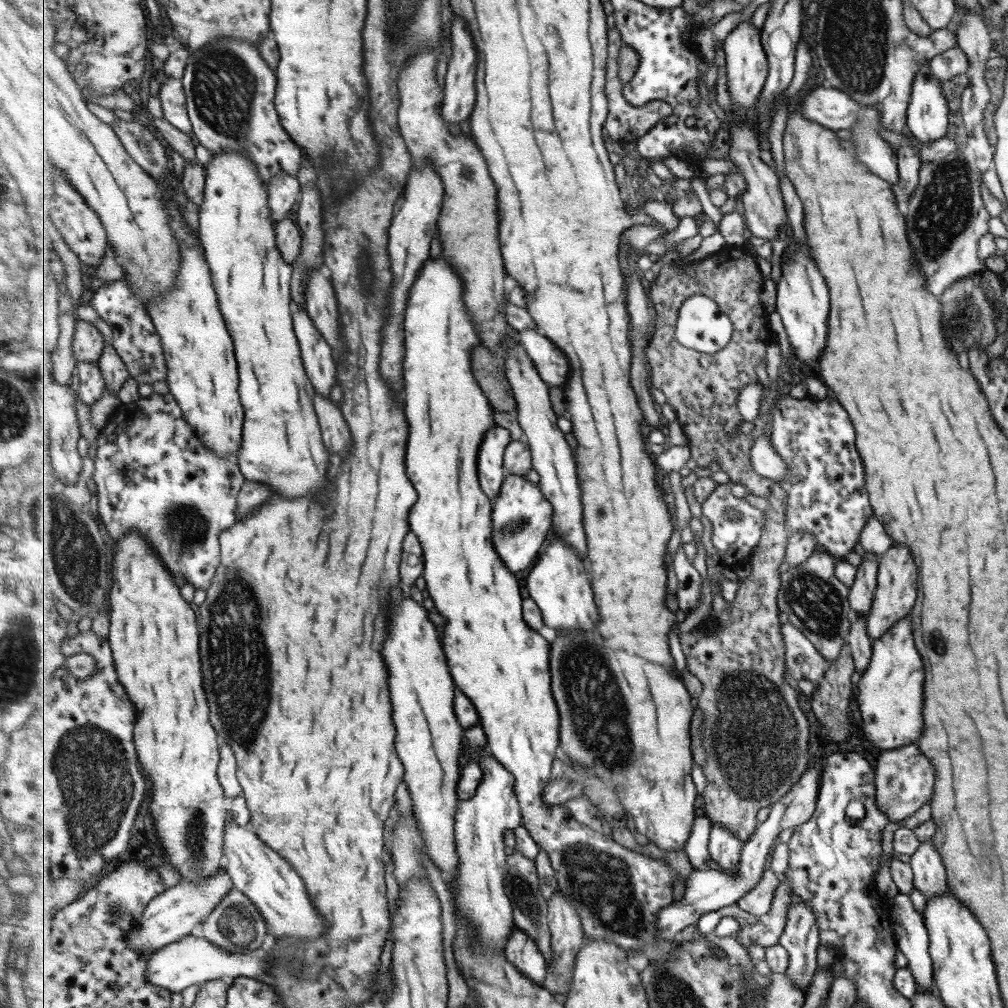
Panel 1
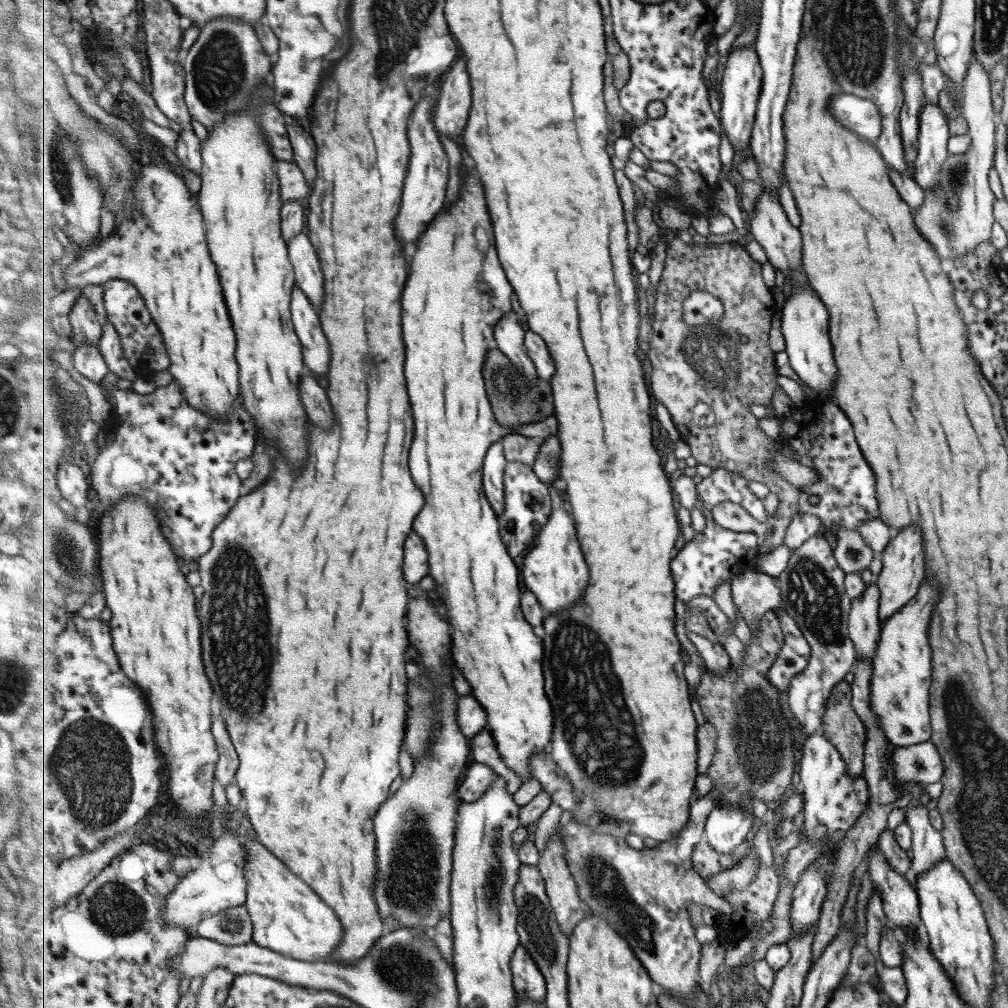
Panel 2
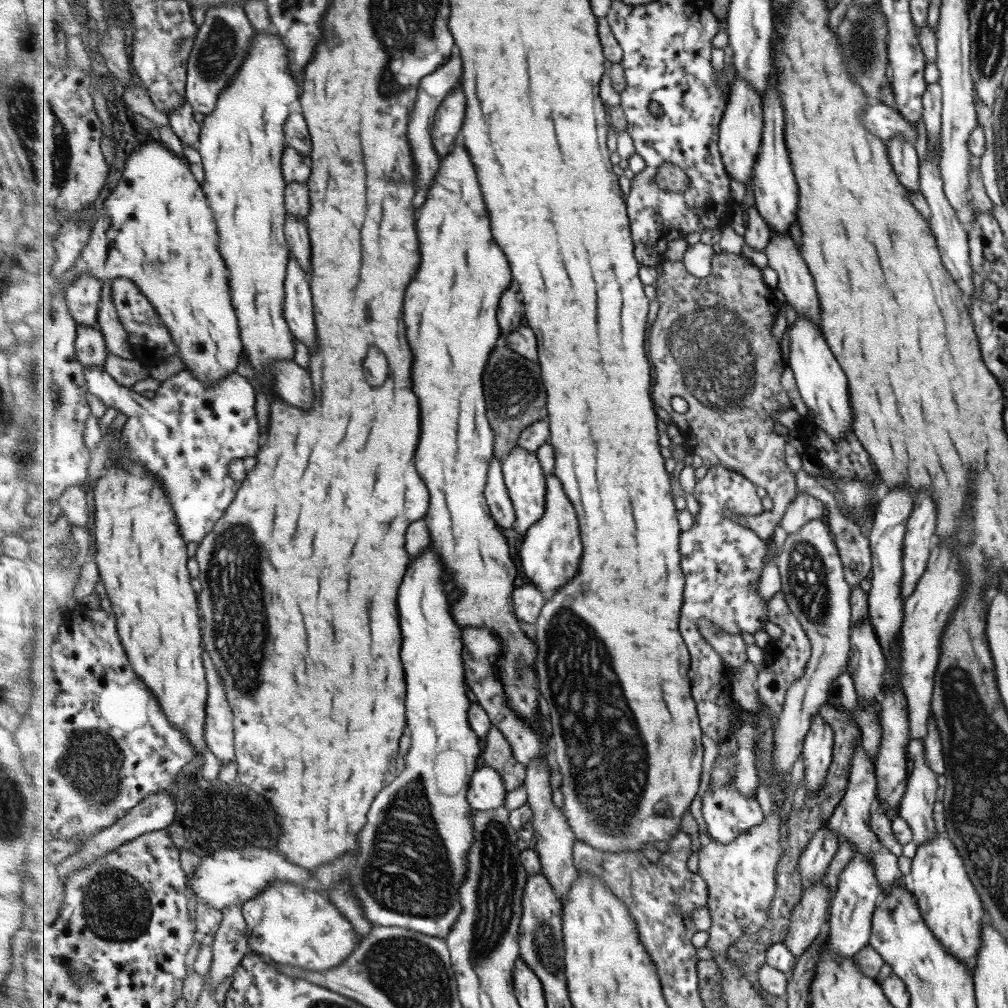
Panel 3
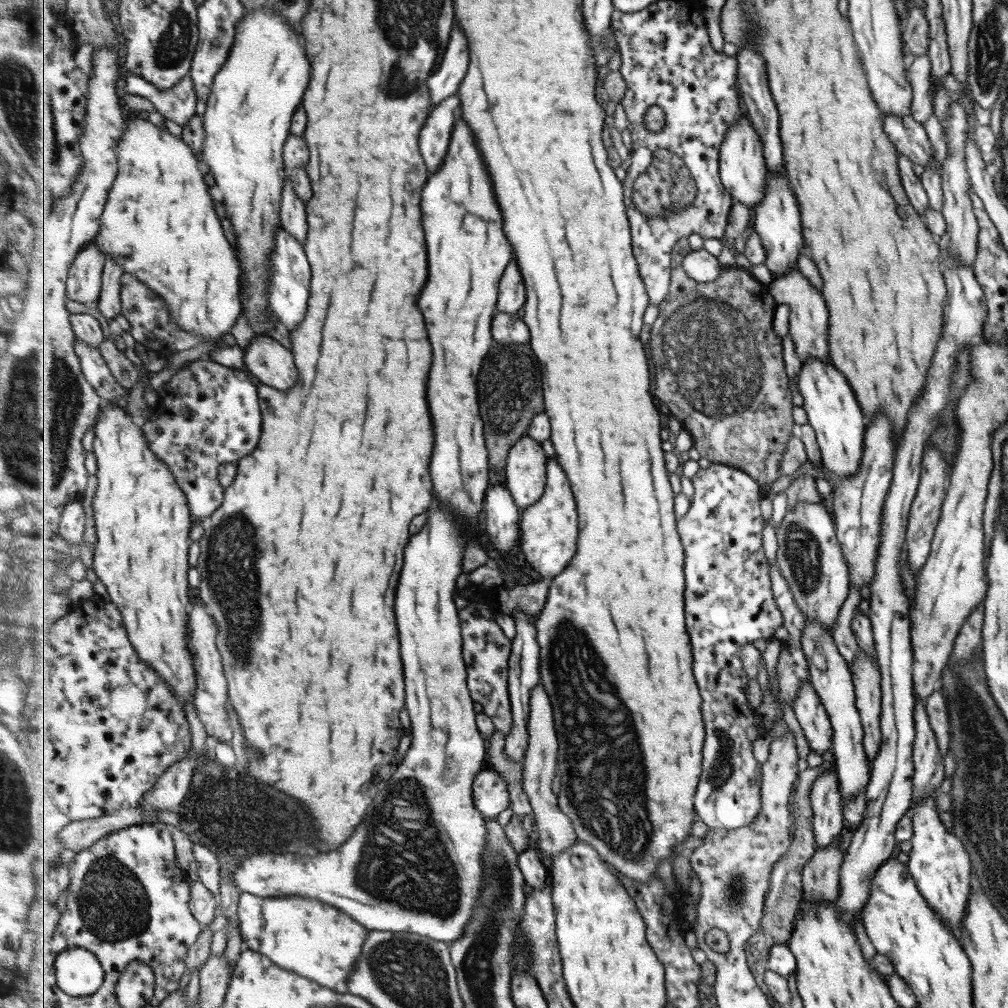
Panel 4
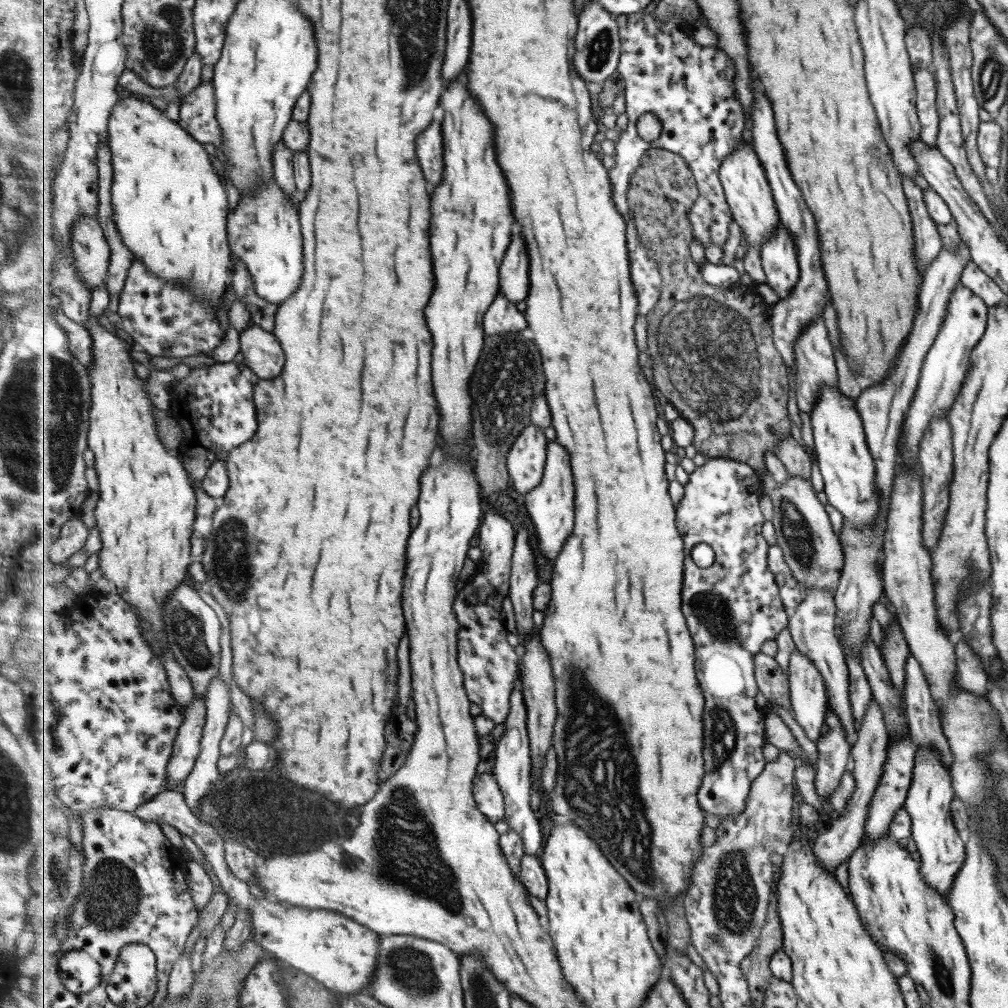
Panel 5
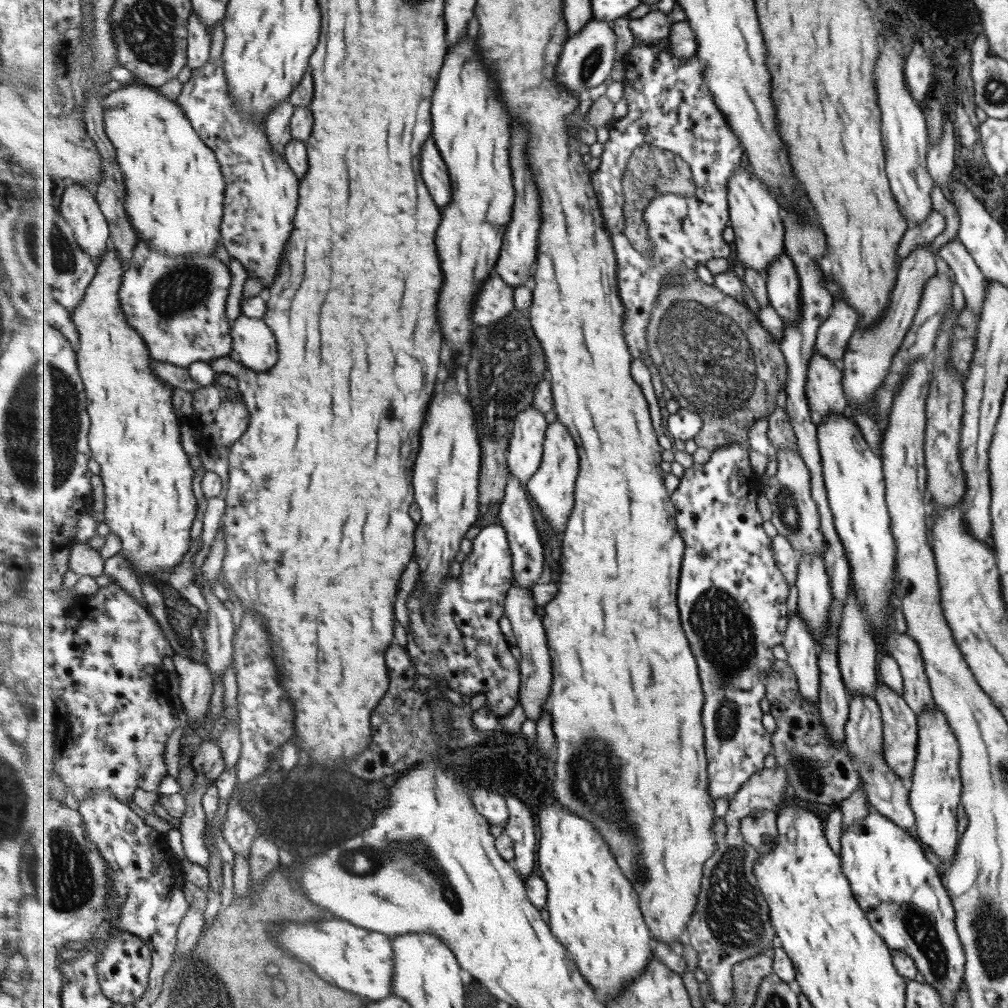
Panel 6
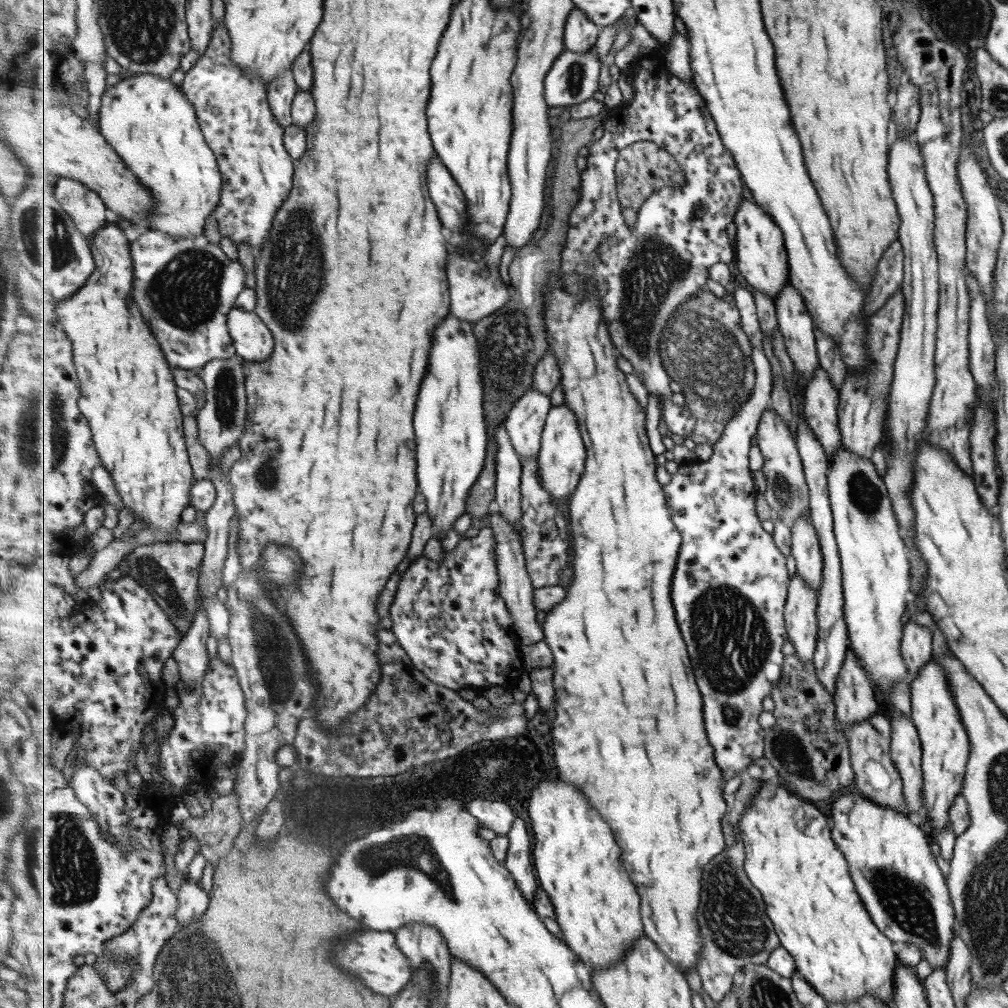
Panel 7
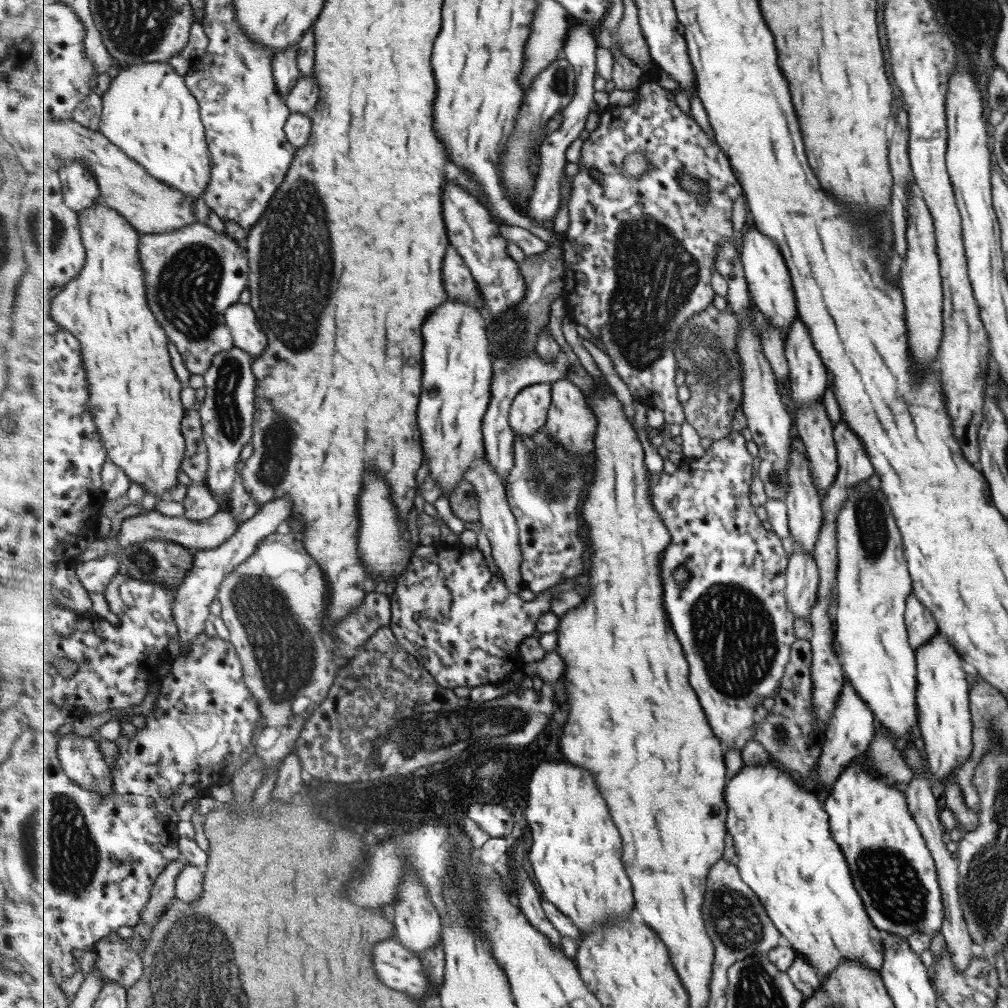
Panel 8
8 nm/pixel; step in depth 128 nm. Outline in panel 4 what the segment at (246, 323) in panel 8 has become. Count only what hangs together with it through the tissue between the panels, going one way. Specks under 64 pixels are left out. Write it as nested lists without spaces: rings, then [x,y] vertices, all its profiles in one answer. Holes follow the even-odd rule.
[[[255,336],[244,353],[244,364],[262,384],[279,391],[289,392],[300,379],[293,351],[269,336]]]

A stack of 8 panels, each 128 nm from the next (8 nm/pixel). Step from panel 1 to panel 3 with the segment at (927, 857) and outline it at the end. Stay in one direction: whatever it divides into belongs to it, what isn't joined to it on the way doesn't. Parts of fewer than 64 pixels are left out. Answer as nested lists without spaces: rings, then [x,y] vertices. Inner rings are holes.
[[[922,738],[910,739],[905,750],[908,760],[912,763],[912,770],[908,774],[903,798],[899,803],[898,817],[901,817],[907,823],[909,831],[911,831],[912,843],[919,847],[919,845],[923,845],[923,843],[927,843],[929,839],[935,837],[936,830],[932,819],[932,809],[935,804],[935,792],[937,792],[938,788],[936,782],[938,775],[931,772],[924,761]]]

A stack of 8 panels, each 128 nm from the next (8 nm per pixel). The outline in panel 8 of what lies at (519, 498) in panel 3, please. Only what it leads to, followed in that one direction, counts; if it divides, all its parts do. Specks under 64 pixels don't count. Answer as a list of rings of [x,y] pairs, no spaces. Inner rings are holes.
[[[552,383],[524,388],[513,401],[510,424],[519,435],[535,436],[545,428],[552,407]]]

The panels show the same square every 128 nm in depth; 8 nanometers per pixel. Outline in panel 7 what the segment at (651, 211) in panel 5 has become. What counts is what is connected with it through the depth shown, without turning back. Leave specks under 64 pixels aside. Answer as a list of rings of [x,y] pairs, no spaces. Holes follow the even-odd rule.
[[[641,141],[624,148],[616,164],[621,204],[629,226],[635,226],[640,208],[657,190],[676,188],[686,184],[686,176],[680,162],[671,153],[651,141]],[[709,291],[695,295],[695,298],[677,310],[672,322],[669,323],[669,328],[663,332],[660,347],[665,368],[668,369],[672,380],[680,384],[680,392],[684,396],[685,405],[697,417],[697,425],[691,436],[692,440],[697,444],[712,445],[719,442],[738,408],[752,396],[757,380],[753,360],[754,344],[752,338],[744,330],[740,309],[733,296],[727,293],[719,298]]]

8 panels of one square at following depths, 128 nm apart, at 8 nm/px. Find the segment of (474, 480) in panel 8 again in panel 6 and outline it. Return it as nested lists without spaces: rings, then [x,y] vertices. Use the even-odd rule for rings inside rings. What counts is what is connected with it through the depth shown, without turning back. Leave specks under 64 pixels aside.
[[[513,578],[512,587],[506,598],[506,614],[509,618],[516,644],[520,648],[522,659],[520,662],[520,671],[522,674],[522,683],[520,686],[520,701],[525,709],[526,717],[529,720],[539,723],[543,716],[544,708],[548,703],[552,686],[554,683],[553,661],[548,645],[548,632],[544,627],[543,617],[537,614],[536,600],[532,595],[531,588],[523,588],[520,584],[516,584]]]

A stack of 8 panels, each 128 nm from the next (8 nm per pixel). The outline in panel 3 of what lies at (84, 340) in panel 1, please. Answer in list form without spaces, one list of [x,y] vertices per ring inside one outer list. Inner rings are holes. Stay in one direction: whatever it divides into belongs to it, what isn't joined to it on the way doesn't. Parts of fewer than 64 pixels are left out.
[[[90,274],[80,276],[66,290],[69,311],[77,325],[97,327],[99,308],[102,304],[102,286],[99,279]]]

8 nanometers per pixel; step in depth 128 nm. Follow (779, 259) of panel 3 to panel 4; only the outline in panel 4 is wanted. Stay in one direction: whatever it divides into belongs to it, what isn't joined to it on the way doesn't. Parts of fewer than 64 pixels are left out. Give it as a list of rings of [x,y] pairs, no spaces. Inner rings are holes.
[[[799,266],[793,267],[786,275],[774,279],[769,284],[769,292],[775,298],[778,305],[789,305],[791,307],[790,316],[790,336],[792,337],[795,352],[800,362],[805,362],[807,358],[815,358],[823,364],[831,364],[829,357],[829,348],[827,344],[827,320],[828,312],[826,310],[823,298],[819,292],[809,284],[807,279],[801,275]]]

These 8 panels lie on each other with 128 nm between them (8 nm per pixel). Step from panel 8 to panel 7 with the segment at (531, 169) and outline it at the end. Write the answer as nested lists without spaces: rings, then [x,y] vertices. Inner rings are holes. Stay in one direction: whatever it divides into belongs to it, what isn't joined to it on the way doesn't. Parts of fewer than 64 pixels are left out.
[[[597,46],[583,53],[566,49],[545,79],[545,98],[550,107],[581,104],[599,91],[601,62]]]

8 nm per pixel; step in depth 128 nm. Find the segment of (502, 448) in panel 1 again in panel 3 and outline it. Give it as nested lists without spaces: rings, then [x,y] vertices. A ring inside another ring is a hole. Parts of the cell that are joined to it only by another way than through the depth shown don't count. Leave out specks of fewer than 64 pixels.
[[[496,454],[488,470],[486,499],[497,524],[505,530],[512,528],[516,522],[516,509],[504,479],[502,460]]]

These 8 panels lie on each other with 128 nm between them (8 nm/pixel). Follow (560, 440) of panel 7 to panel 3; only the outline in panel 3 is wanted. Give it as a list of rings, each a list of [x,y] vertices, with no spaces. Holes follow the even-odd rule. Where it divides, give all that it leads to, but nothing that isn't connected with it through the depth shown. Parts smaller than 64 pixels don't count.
[[[552,472],[546,475],[546,479],[548,496],[545,514],[522,539],[519,556],[523,571],[530,582],[550,597],[579,575],[580,564],[584,558],[584,543],[577,509],[565,492],[560,477]]]

